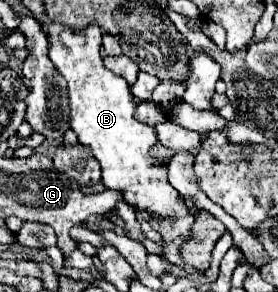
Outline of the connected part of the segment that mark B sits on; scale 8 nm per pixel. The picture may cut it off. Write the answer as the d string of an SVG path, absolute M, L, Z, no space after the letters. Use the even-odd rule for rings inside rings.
M61 23L45 25L49 39L49 59L55 69L65 77L71 105L71 129L77 133L79 143L87 147L103 169L103 185L107 189L123 191L123 201L135 209L145 209L165 221L153 225L163 235L165 257L173 265L183 265L179 259L181 241L189 235L193 225L193 215L185 209L181 195L169 185L167 169L153 157L149 157L149 147L157 141L155 129L139 123L135 119L135 107L131 89L127 81L109 69L105 69L101 59L101 29L89 27L83 31L71 31Z

